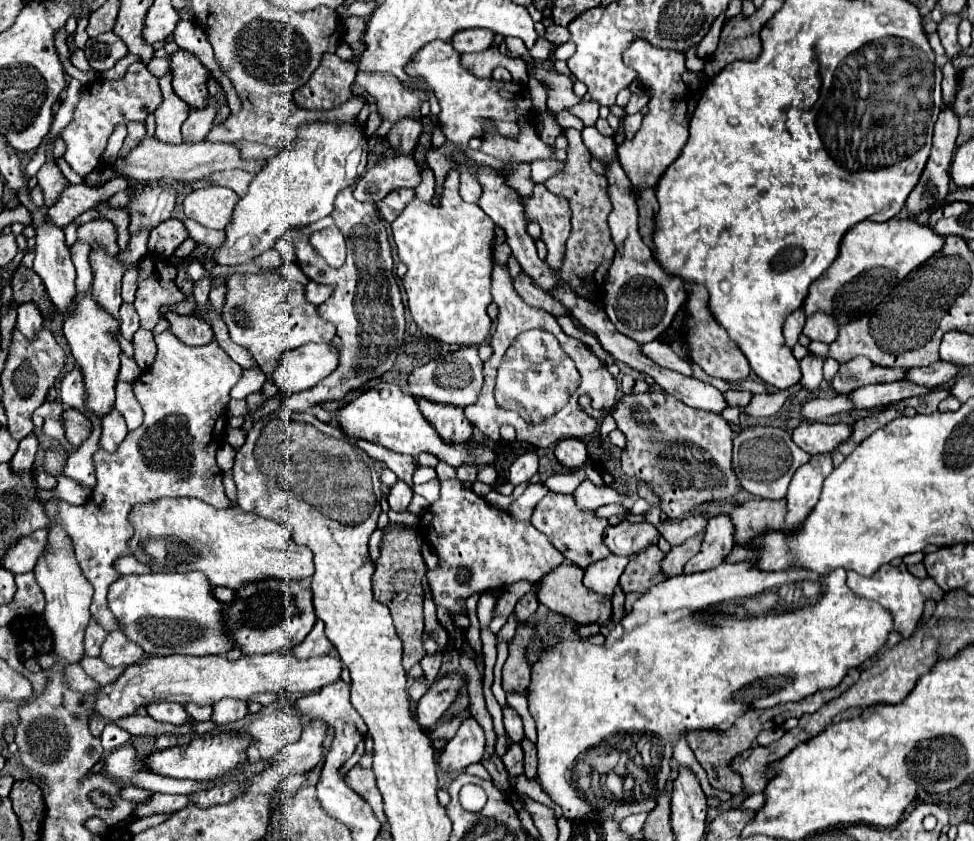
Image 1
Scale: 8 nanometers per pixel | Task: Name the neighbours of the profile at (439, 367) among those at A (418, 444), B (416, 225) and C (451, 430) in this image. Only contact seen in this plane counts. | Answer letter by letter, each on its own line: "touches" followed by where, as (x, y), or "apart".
A: touches (411, 393)
B: touches (468, 345)
C: touches (440, 402)

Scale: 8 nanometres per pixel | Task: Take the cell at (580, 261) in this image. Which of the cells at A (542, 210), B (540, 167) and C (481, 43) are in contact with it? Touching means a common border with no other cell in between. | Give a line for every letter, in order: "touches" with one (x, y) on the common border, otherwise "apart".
A: touches (570, 220)
B: touches (554, 174)
C: apart

